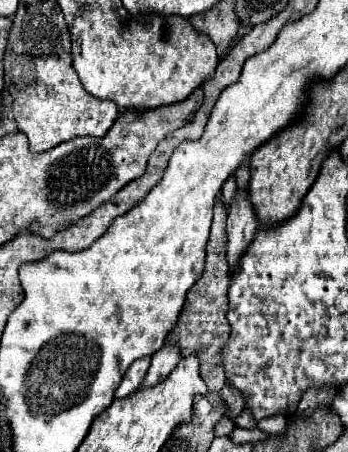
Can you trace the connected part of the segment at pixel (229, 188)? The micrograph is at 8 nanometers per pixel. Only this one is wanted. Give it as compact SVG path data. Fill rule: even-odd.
M231 176L222 187L222 202L226 207L226 211L230 210L230 203L232 203L232 197L234 197L234 193L236 191L236 177Z

